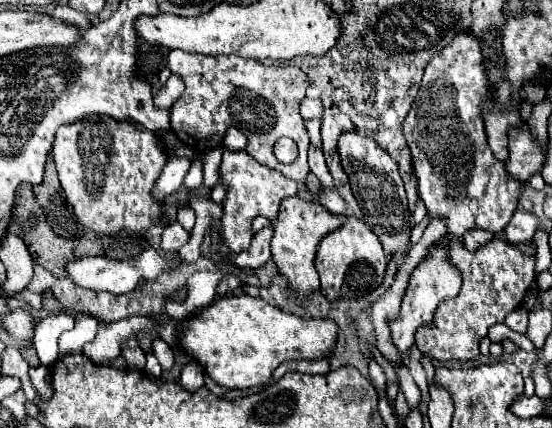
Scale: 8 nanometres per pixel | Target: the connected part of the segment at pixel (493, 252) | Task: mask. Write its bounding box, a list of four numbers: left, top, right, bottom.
[416,237,536,361]

